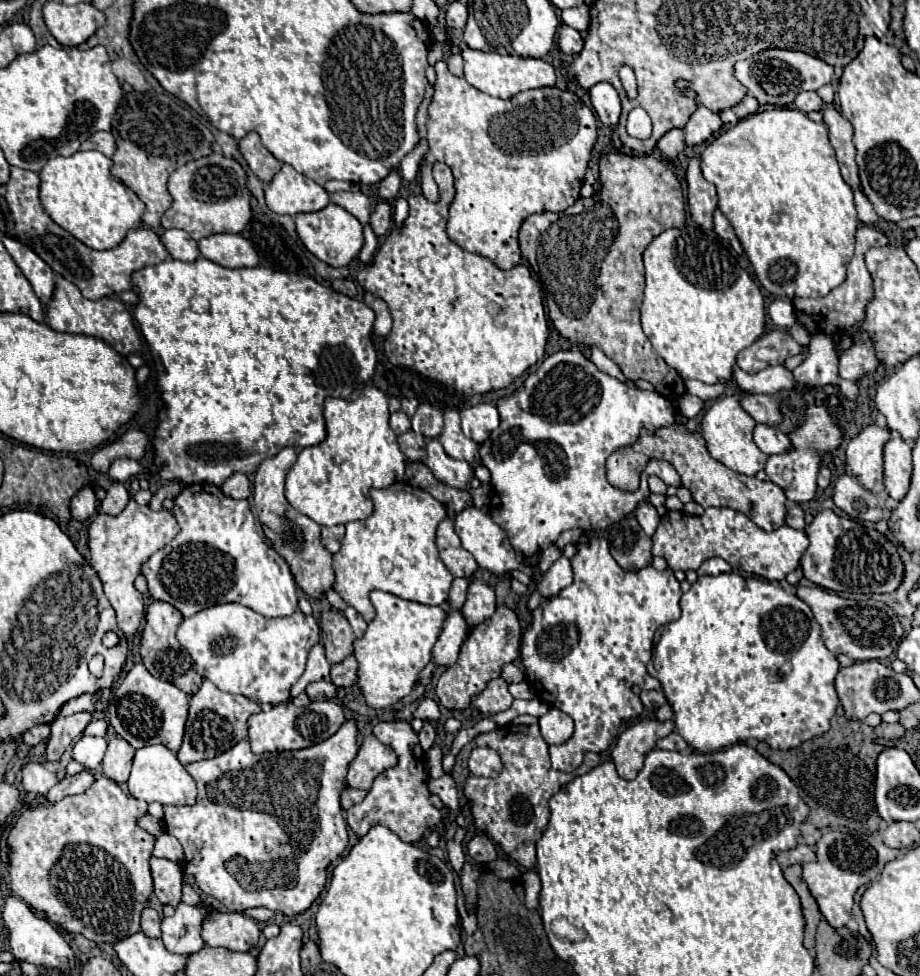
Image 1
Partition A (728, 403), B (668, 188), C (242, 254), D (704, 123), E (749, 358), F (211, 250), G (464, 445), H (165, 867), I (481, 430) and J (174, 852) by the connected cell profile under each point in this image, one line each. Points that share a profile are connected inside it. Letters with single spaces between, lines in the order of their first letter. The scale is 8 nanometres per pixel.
A
B
C F
D
E
G
H
I
J

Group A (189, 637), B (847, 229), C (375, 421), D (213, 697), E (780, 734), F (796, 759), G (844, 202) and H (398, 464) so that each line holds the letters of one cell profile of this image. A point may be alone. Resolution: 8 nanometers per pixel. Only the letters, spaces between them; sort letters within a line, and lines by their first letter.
A
B G
C H
D
E
F

